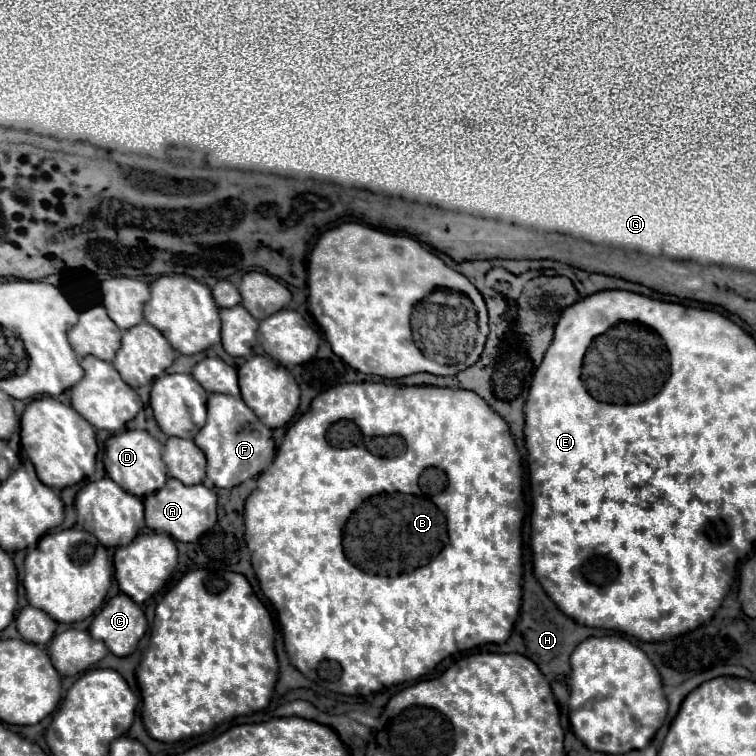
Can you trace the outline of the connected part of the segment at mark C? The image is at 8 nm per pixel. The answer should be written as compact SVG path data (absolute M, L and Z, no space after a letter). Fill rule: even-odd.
M125 594L111 598L89 626L89 634L105 642L115 656L131 654L145 630L147 620L143 610Z

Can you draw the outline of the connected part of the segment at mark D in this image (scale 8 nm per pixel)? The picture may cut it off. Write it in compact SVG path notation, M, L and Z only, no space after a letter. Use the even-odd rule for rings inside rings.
M125 430L121 434L113 434L105 442L103 464L107 476L113 478L113 482L117 482L125 492L139 498L161 490L161 486L167 482L167 466L161 458L161 444L147 430Z

